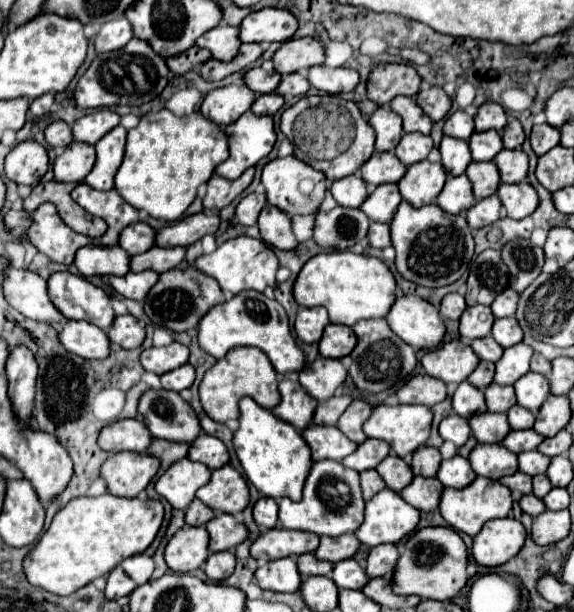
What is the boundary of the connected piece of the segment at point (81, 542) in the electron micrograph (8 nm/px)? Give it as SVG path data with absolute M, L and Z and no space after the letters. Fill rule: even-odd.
M94 481L91 485L86 497L72 499L54 515L48 531L26 555L24 573L32 585L56 595L72 595L92 579L108 575L122 559L146 551L154 541L164 519L164 505L158 499L88 495L94 493Z

